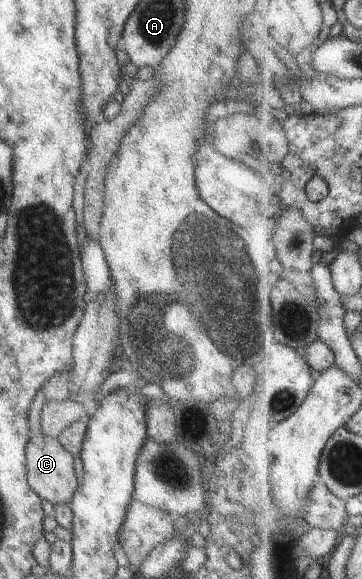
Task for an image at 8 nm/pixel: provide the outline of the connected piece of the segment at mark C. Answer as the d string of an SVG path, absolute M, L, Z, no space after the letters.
M36 433L29 436L24 448L25 478L28 487L41 499L52 505L69 503L77 486L74 476L74 458L66 451L57 438Z

